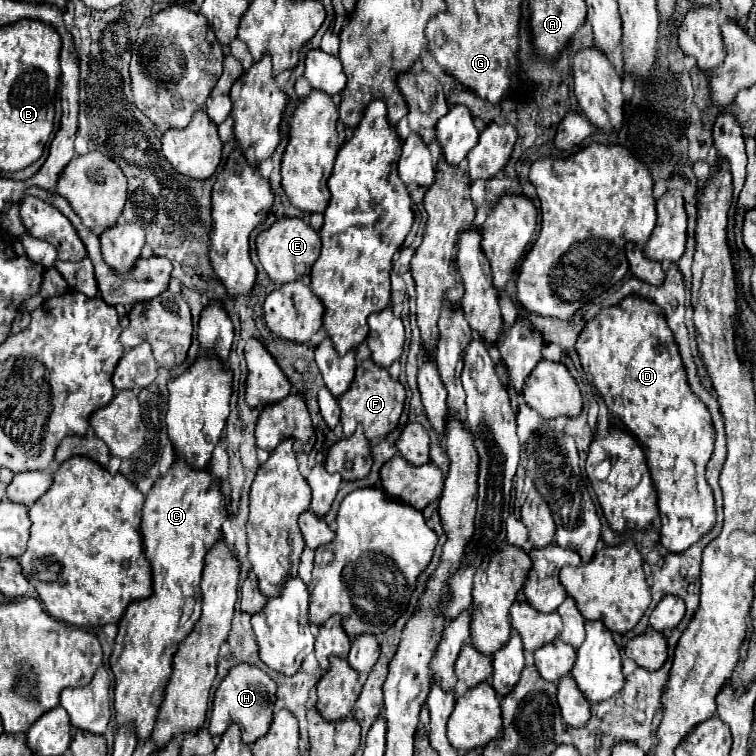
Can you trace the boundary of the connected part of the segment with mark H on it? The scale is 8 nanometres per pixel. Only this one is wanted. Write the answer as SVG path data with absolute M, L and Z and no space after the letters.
M236 665L230 669L226 679L220 683L214 701L212 701L212 715L208 723L210 735L222 735L230 723L238 723L242 729L242 741L252 745L256 739L268 733L272 723L272 703L276 701L276 683L270 679L268 673L254 665Z

